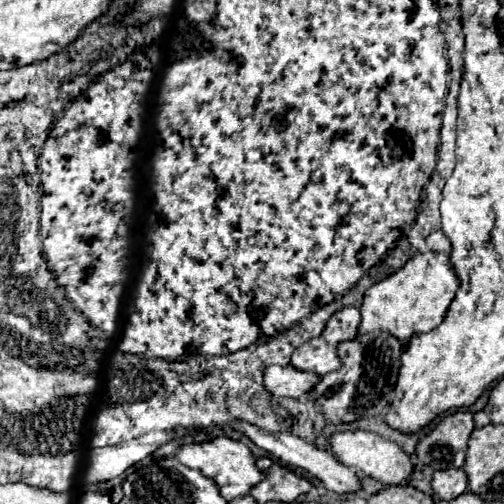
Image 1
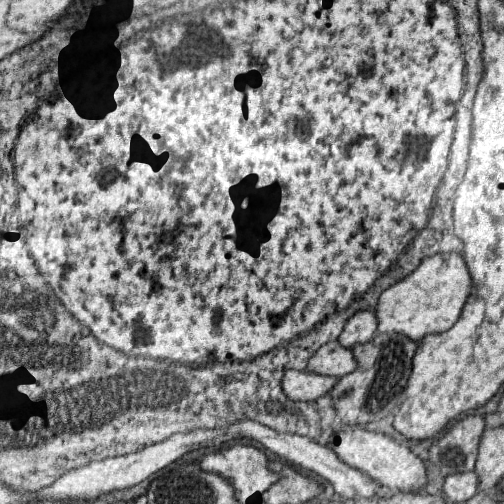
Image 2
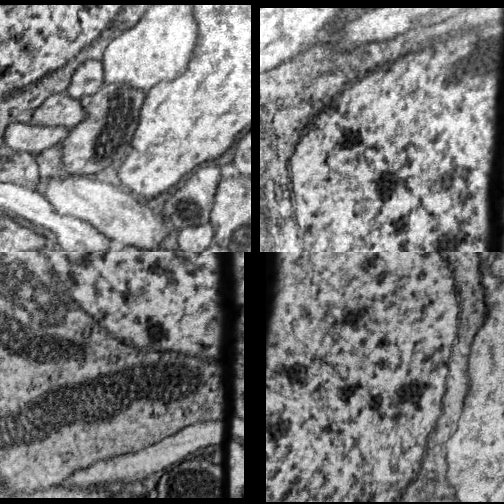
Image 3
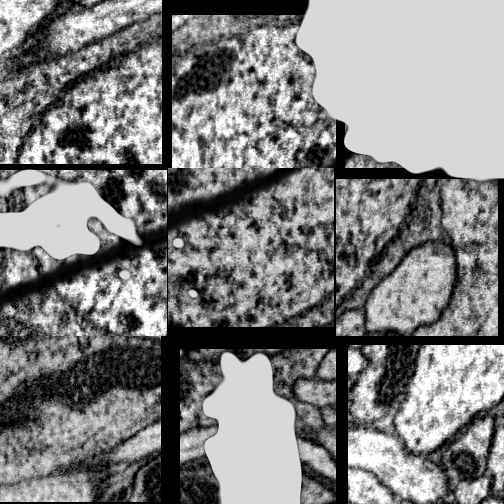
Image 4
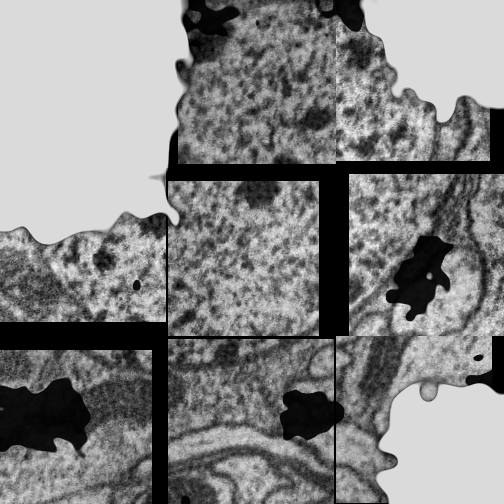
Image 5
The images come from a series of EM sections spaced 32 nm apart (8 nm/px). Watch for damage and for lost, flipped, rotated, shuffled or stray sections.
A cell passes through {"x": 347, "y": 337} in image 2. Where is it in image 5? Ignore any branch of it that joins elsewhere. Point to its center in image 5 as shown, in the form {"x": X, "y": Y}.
{"x": 372, "y": 334}

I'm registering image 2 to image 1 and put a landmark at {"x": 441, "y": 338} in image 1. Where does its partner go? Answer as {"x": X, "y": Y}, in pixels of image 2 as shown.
{"x": 453, "y": 341}

